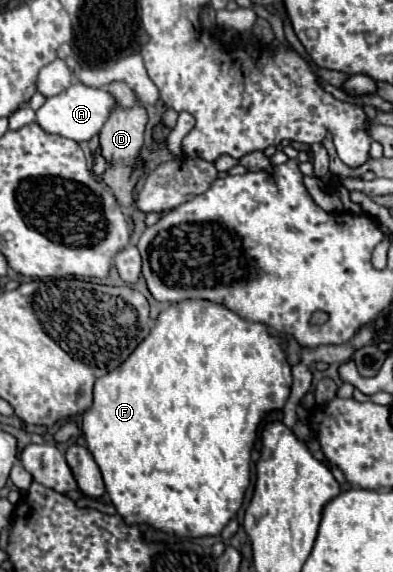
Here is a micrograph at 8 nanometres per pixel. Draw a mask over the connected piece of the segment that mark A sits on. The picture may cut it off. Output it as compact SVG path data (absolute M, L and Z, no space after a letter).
M74 83L60 95L48 97L48 101L36 111L36 121L46 133L56 133L74 139L76 143L82 143L82 141L90 141L102 129L112 109L116 109L116 99L110 91L88 87L84 83Z

